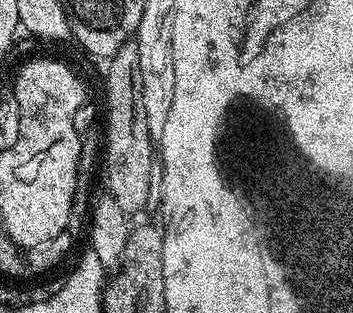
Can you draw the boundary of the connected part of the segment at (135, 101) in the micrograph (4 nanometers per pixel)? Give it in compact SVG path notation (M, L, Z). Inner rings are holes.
M130 39L122 47L118 47L118 51L107 58L108 74L104 77L104 177L108 180L107 194L112 196L114 201L118 203L118 207L122 207L122 211L129 215L140 213L148 205L148 196L154 193L154 177L152 181L152 161L154 165L154 139L150 135L150 127L146 127L146 110L142 104L142 74L140 61L138 60L138 47L135 40Z

